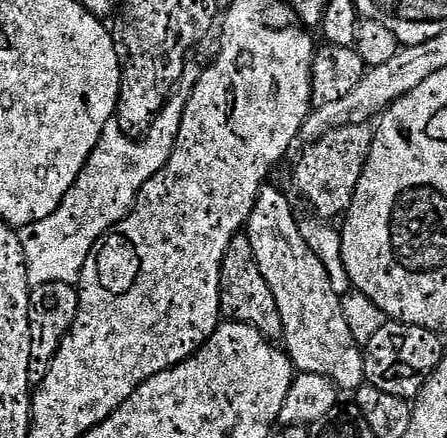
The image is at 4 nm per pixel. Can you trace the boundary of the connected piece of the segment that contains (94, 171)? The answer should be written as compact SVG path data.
M193 85L176 86L166 108L138 140L130 138L119 127L118 121L110 122L105 132L101 132L97 148L93 148L85 168L81 168L73 188L69 188L65 200L61 200L57 212L18 231L25 252L27 278L32 287L54 282L78 283L85 260L89 260L89 252L93 252L100 240L130 212L141 188L145 188L145 184L157 176L169 160L177 144L177 132L181 128L185 104L189 104L189 96L193 96Z

